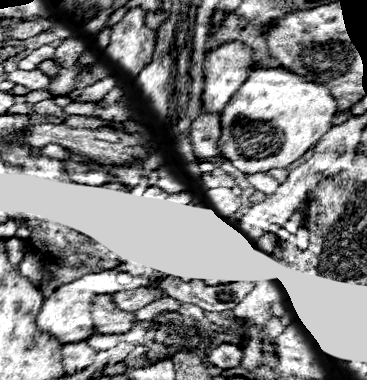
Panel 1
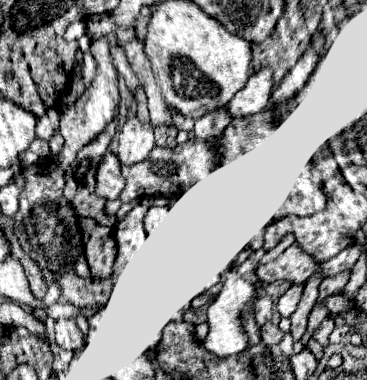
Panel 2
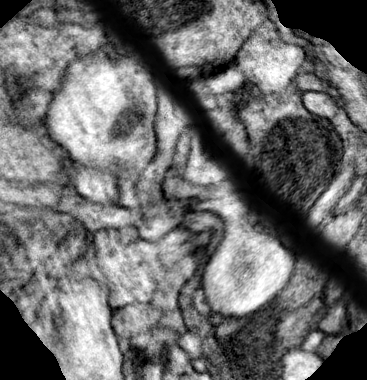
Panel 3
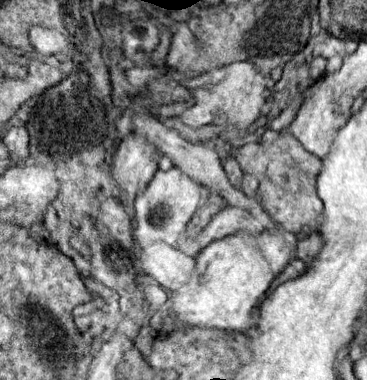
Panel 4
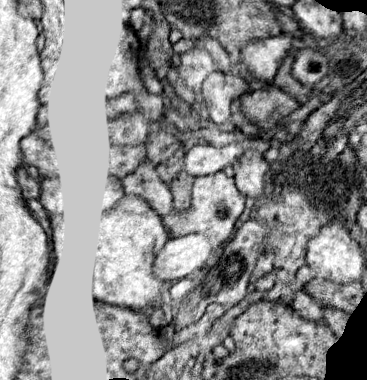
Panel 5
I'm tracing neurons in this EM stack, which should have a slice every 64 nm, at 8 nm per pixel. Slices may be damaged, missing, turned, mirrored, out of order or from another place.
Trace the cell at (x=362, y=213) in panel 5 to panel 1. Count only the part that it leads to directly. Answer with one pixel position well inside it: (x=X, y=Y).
(x=227, y=355)

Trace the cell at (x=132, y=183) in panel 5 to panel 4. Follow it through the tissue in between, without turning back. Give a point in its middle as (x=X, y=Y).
(x=230, y=220)

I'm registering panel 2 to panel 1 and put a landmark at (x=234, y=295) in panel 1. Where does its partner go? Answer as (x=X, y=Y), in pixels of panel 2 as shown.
(x=77, y=169)

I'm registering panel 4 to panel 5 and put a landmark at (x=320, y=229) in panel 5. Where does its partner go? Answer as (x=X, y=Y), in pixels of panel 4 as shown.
(x=55, y=168)

